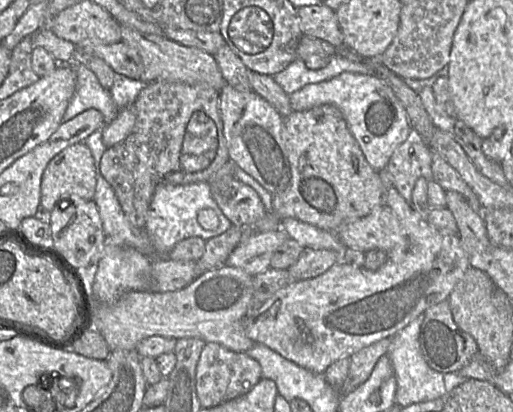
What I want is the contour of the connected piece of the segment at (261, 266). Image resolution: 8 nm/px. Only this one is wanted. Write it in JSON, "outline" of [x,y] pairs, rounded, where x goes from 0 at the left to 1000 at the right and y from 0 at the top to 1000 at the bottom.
{"outline":[[[550,556],[497,563],[458,602],[442,629],[441,643],[468,650],[495,672],[528,653],[530,619],[561,578]]]}

